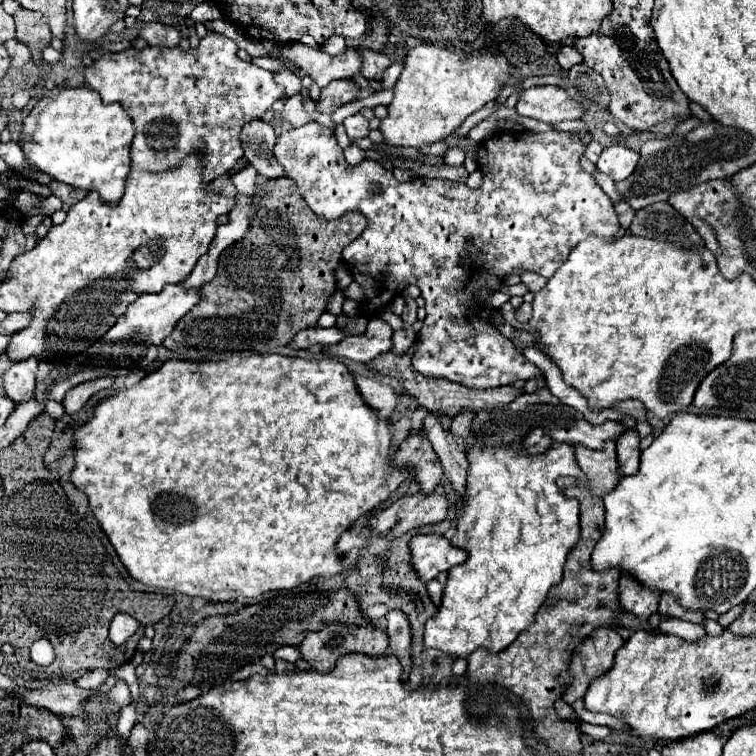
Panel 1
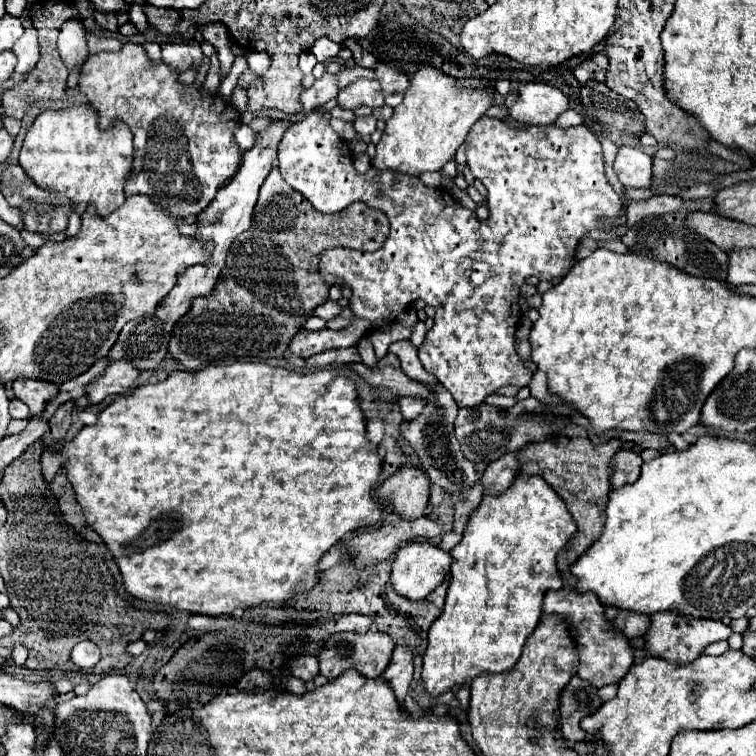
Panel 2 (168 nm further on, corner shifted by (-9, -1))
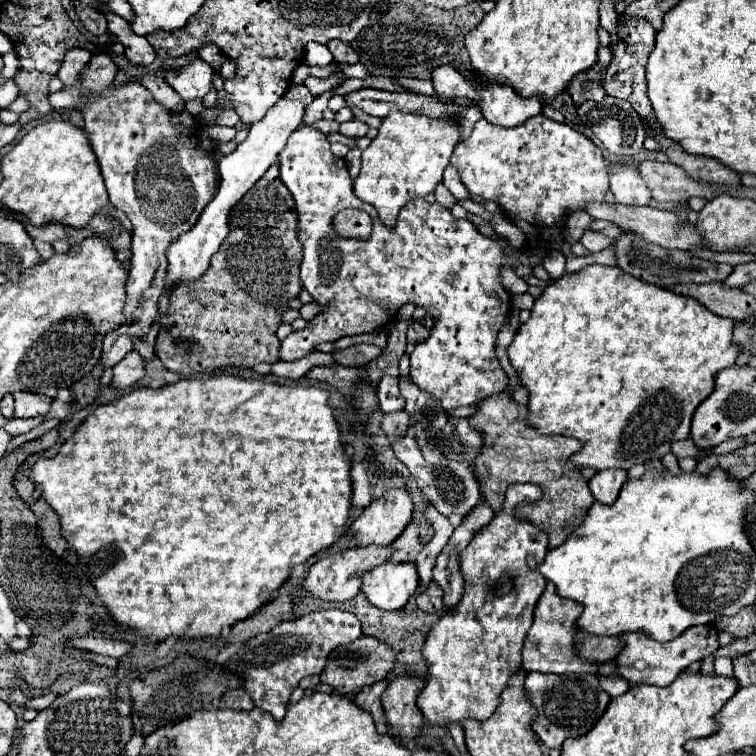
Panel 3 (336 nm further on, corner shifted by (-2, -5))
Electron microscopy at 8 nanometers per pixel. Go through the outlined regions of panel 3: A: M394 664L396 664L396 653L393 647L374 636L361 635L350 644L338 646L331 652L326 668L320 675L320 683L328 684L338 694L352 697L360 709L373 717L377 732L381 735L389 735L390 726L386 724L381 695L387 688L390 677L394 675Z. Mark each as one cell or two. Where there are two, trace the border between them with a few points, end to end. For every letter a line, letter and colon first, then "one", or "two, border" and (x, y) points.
A: two, border (389, 679), (385, 678), (365, 685), (353, 698)

